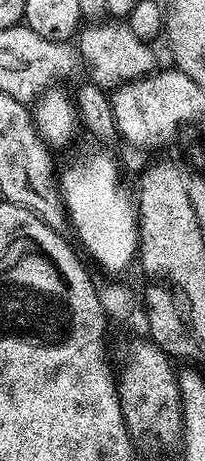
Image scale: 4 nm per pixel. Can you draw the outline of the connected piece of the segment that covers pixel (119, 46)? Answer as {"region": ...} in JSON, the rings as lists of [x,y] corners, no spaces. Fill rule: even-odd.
{"region":[[[94,20],[83,25],[76,35],[76,45],[81,61],[90,69],[89,81],[95,86],[113,88],[121,82],[153,74],[156,69],[151,43],[136,36],[126,20]]]}

